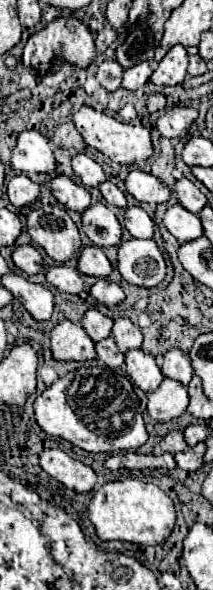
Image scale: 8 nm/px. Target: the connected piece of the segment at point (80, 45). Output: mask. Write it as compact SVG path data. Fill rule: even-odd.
M59 17L55 21L51 21L47 27L43 27L39 33L33 33L27 39L27 45L23 49L23 65L25 67L35 67L39 71L39 77L49 73L51 69L51 61L53 57L61 57L77 67L87 67L93 57L95 57L95 45L93 45L95 37L93 31L77 17Z

